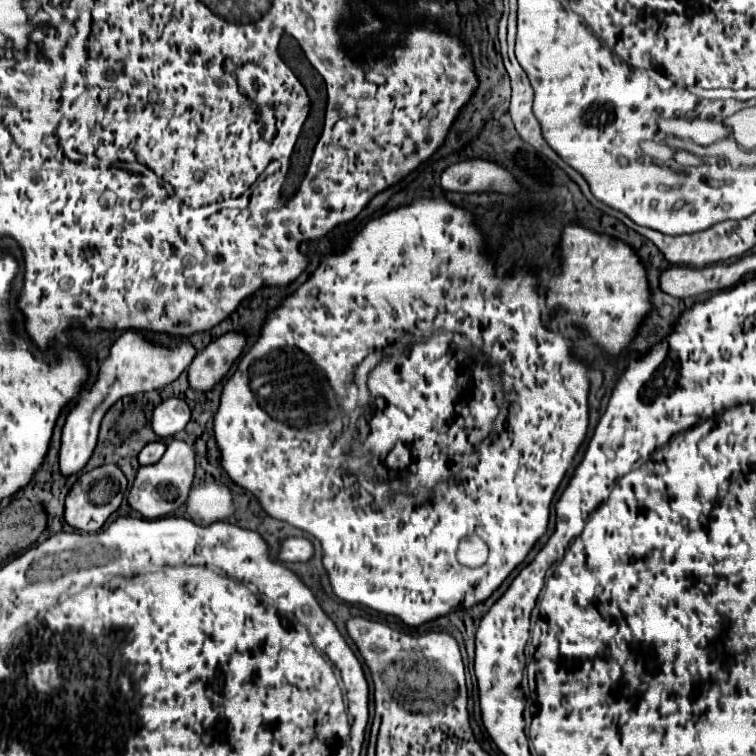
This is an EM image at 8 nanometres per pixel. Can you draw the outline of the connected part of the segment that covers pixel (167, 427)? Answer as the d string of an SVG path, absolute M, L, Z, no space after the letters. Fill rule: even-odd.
M180 398L160 402L152 412L152 430L160 438L170 438L186 428L190 422L190 408Z

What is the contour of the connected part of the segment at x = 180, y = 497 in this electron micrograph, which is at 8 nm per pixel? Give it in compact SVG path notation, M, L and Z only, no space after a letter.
M172 440L164 456L156 464L138 468L138 474L128 494L130 508L140 512L144 518L162 518L176 512L188 498L188 492L194 480L194 466L196 466L194 450L182 440Z

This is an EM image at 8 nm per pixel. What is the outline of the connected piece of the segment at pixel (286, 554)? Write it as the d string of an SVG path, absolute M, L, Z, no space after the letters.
M286 538L280 542L280 562L306 562L312 558L312 544L306 538Z

